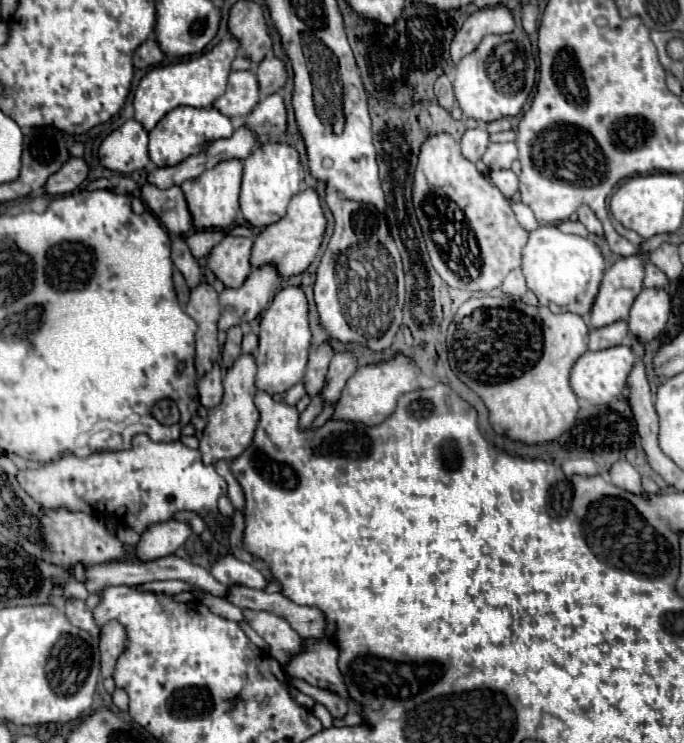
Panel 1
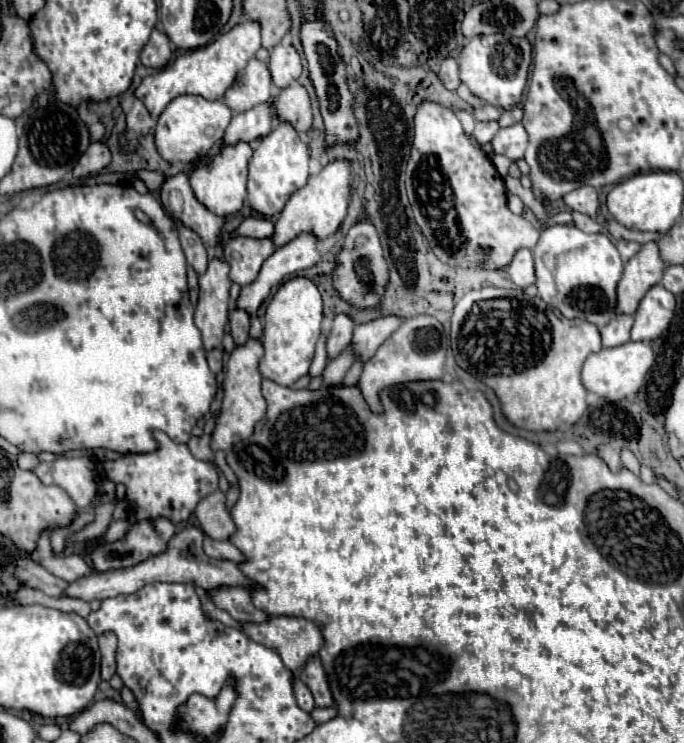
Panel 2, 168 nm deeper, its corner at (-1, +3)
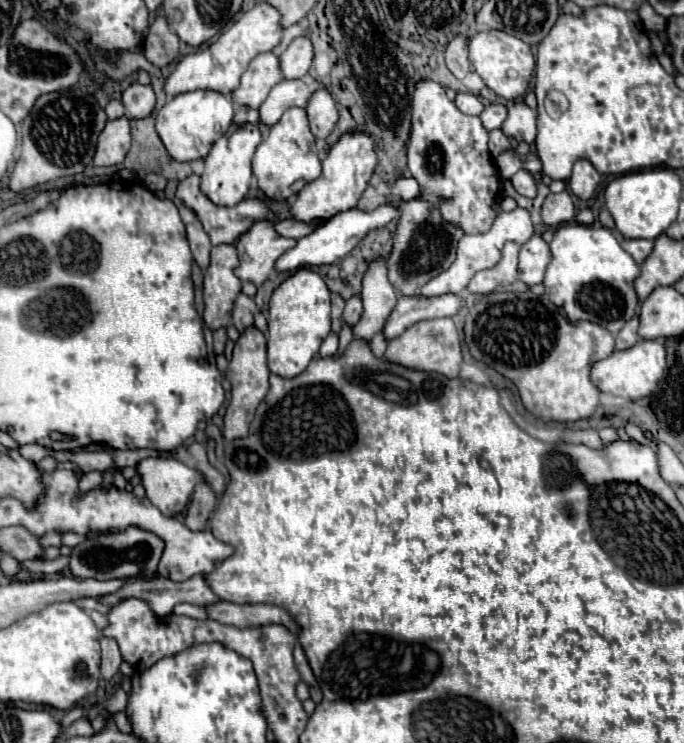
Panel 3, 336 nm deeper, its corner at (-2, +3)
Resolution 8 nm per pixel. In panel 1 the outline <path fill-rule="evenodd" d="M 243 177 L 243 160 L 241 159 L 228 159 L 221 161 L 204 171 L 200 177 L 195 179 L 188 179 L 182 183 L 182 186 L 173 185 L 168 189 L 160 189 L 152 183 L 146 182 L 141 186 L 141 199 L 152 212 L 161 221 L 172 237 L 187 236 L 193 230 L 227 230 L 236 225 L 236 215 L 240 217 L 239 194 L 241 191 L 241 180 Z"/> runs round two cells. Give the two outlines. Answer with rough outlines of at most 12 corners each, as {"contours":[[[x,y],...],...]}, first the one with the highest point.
{"contours":[[[243,160],[221,161],[182,183],[195,230],[240,217]],[[146,182],[141,199],[172,237],[195,230],[181,186]]]}

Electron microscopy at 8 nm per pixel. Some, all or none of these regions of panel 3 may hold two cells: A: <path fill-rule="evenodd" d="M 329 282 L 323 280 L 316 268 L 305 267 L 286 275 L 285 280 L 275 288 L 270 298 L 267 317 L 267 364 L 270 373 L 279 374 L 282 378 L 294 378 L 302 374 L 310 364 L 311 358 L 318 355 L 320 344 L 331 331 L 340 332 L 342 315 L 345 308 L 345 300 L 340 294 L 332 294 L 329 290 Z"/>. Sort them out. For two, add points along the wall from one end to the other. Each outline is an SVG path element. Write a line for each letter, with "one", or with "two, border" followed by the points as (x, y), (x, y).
A: two, border (331, 293), (330, 326), (332, 330)

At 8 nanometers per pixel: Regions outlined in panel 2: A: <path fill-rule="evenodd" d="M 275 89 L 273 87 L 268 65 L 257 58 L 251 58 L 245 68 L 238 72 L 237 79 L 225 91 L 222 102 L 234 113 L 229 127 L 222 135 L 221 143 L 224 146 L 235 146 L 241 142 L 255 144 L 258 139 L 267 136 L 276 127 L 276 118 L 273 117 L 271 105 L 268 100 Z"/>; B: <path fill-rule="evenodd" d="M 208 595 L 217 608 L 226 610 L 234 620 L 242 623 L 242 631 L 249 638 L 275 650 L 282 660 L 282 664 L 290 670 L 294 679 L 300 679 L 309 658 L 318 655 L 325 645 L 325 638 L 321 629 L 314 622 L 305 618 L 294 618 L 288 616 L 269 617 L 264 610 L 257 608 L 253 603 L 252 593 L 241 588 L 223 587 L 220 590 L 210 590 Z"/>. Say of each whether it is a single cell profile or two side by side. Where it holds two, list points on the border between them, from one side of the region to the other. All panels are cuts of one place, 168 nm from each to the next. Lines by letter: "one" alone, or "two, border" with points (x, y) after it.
A: two, border (267, 102), (265, 101), (235, 114)
B: two, border (269, 617), (266, 621), (260, 623), (246, 622), (242, 624)

